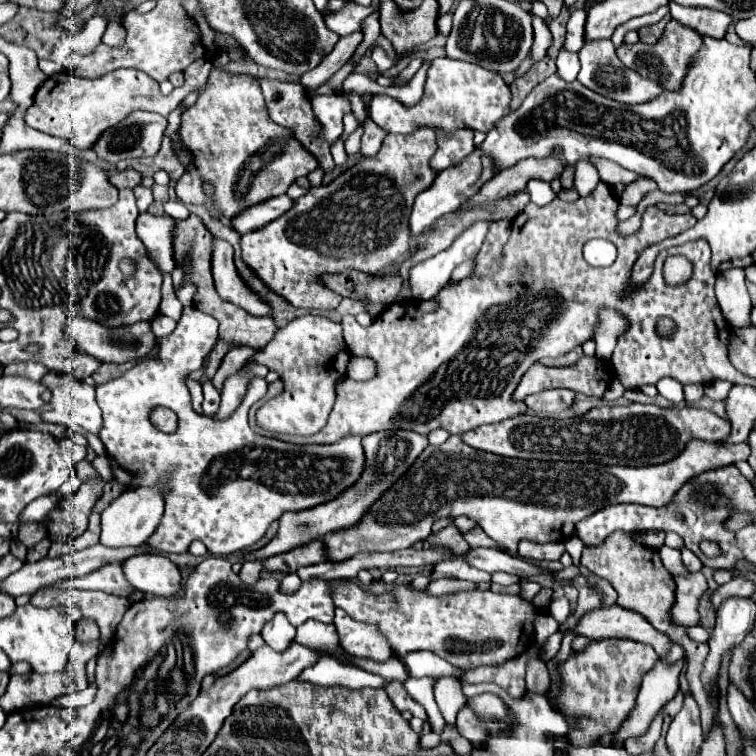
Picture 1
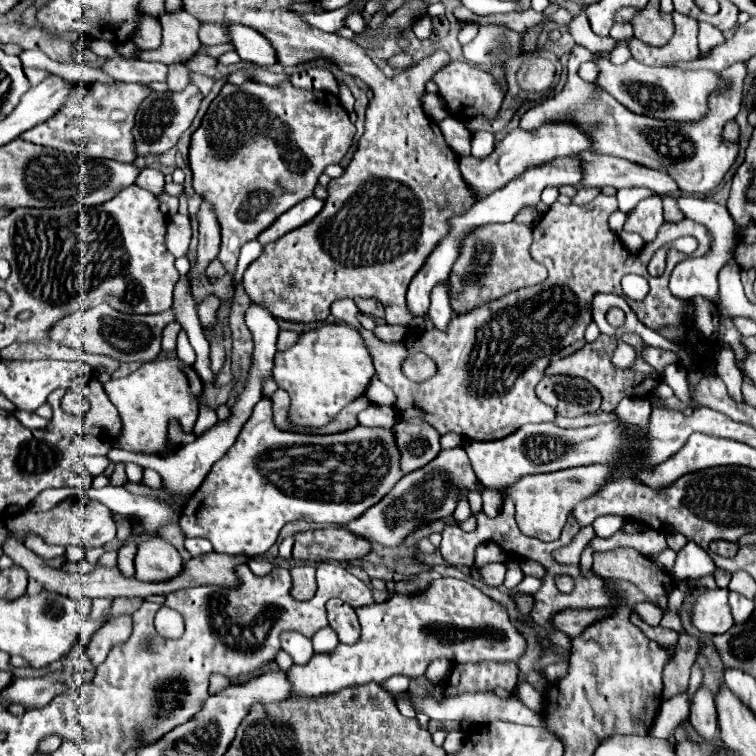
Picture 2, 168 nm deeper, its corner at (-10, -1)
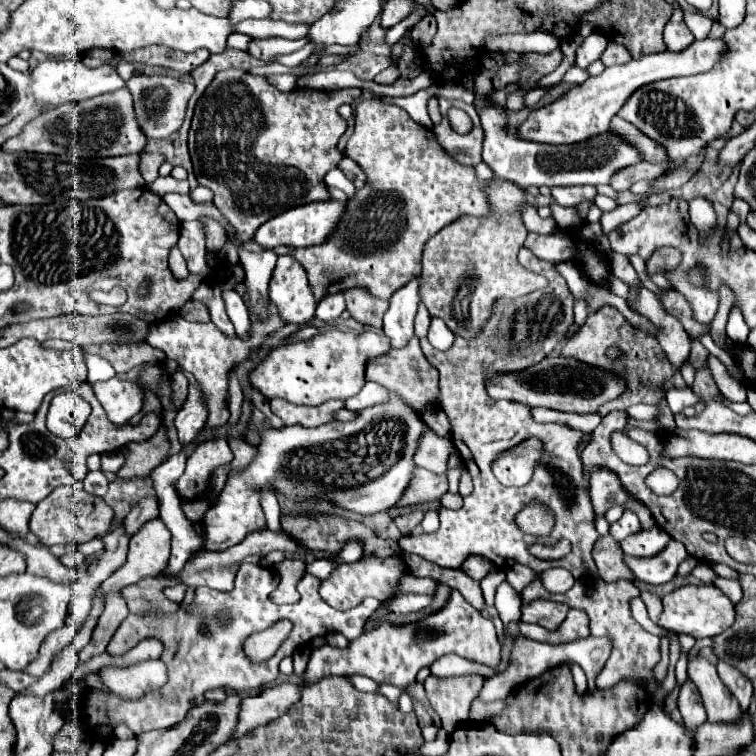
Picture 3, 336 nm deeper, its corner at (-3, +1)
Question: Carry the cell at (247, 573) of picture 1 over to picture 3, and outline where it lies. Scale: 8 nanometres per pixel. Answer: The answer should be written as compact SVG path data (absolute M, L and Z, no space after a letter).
M266 491L261 496L261 506L265 514L267 528L271 531L281 531L280 507L274 492Z

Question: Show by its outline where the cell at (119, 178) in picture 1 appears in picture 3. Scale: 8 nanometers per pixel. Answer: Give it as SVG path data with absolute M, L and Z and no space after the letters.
M139 152L139 172L147 184L151 184L159 176L159 166L165 162L165 156L155 152Z

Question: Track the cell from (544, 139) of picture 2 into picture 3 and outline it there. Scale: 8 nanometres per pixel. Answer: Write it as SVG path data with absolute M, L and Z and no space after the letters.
M705 38L705 40L695 40L689 48L681 50L681 52L665 50L665 52L657 52L657 54L645 54L639 60L631 60L623 66L605 68L605 72L601 76L587 78L581 86L567 92L561 100L547 104L539 110L533 110L531 116L527 118L527 122L523 126L519 126L519 134L531 142L541 142L541 144L575 144L575 142L583 142L591 136L603 134L605 130L609 130L611 118L629 100L629 94L633 94L633 90L639 90L641 86L647 86L649 82L707 72L721 58L721 54L723 54L721 50L725 50L723 40Z

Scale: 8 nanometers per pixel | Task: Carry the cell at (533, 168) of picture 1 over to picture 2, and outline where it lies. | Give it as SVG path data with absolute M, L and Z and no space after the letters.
M580 152L580 160L584 160L584 180L582 186L642 186L650 188L659 195L667 195L677 188L677 184L668 173L640 164L632 164L622 158L598 154L598 152Z

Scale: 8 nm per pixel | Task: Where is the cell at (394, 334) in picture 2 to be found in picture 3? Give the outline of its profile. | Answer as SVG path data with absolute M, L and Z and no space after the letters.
M341 330L319 332L311 340L279 346L251 372L249 382L265 398L283 398L291 404L317 406L327 400L347 400L365 386L365 364L369 358L389 352L389 340L375 332L351 334Z

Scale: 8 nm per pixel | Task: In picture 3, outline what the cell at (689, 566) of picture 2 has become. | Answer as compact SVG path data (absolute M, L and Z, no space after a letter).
M671 540L657 558L629 558L625 554L625 566L633 570L635 580L649 584L665 584L677 572L677 566L687 558L687 550L681 542Z

